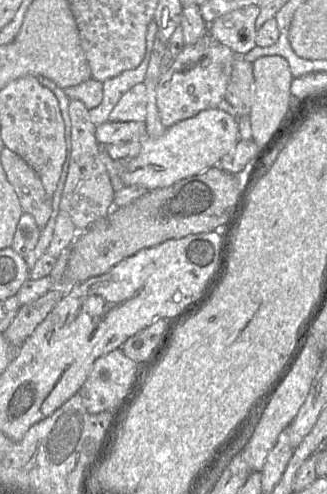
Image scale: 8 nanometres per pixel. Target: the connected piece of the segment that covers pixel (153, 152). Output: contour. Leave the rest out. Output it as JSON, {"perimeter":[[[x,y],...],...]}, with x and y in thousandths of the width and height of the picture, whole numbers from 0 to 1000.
{"perimeter":[[[670,219],[612,225],[511,259],[483,279],[434,277],[422,316],[382,324],[370,334],[370,364],[382,377],[419,372],[453,385],[517,379],[667,334],[676,320],[716,302],[731,281],[728,237]]]}

